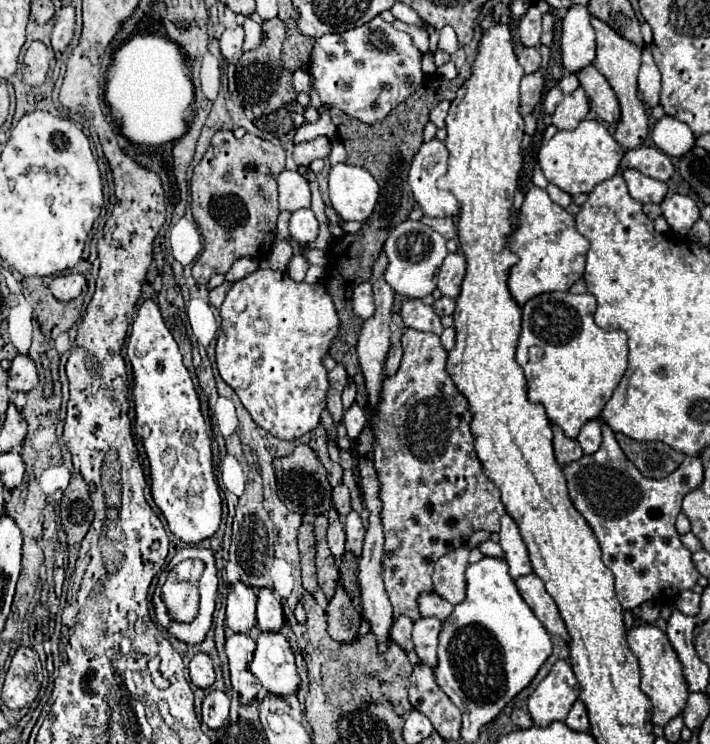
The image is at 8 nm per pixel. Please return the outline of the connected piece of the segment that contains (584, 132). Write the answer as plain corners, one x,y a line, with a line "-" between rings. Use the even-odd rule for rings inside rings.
582,120
572,132
556,132
554,138
540,148
538,162
548,182
576,196
580,192
590,194
596,184
612,178
620,166
622,156
622,146
598,120

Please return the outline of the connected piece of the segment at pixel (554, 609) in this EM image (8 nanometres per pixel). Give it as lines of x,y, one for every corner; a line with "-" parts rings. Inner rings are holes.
528,574
528,576
522,576
520,580
516,580
516,586
520,590
520,596
526,600
526,604
532,608
532,612
544,624
548,634
556,634
562,640
568,640
570,636
564,626
564,620
558,612
558,606
552,600
552,596
546,592
544,582
536,574

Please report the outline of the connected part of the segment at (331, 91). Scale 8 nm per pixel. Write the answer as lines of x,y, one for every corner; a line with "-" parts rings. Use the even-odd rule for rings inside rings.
376,16
364,26
318,38
310,54
310,74
314,76
314,90
320,96
322,104
340,108
344,114
364,124
376,124
382,122
398,104
402,104
422,84
424,72
420,68
420,60
422,52
414,46
410,34
398,32
390,22
382,20
382,16

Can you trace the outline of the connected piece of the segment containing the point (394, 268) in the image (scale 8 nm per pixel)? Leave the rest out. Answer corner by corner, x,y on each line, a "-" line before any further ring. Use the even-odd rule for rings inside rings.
404,220
388,234
384,242
384,254
388,256
388,268
384,272
384,280
392,286
392,290
408,298
424,298
432,294
432,290
436,288
438,270
444,258
448,256
448,250
446,250
446,240
430,226
424,226
422,222

